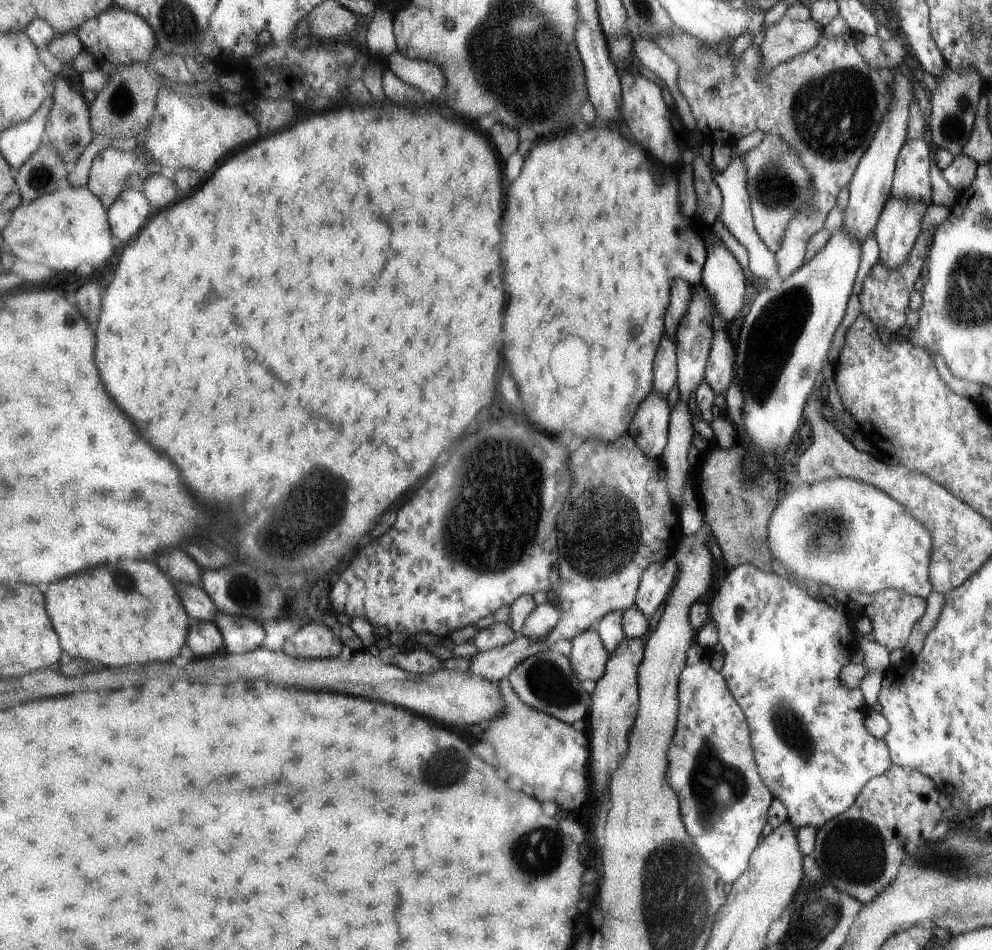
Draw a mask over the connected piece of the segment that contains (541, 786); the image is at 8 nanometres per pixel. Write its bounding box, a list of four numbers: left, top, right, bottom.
[481,678,591,812]

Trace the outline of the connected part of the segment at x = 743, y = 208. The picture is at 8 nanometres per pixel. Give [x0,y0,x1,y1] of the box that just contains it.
[715,158,777,284]

